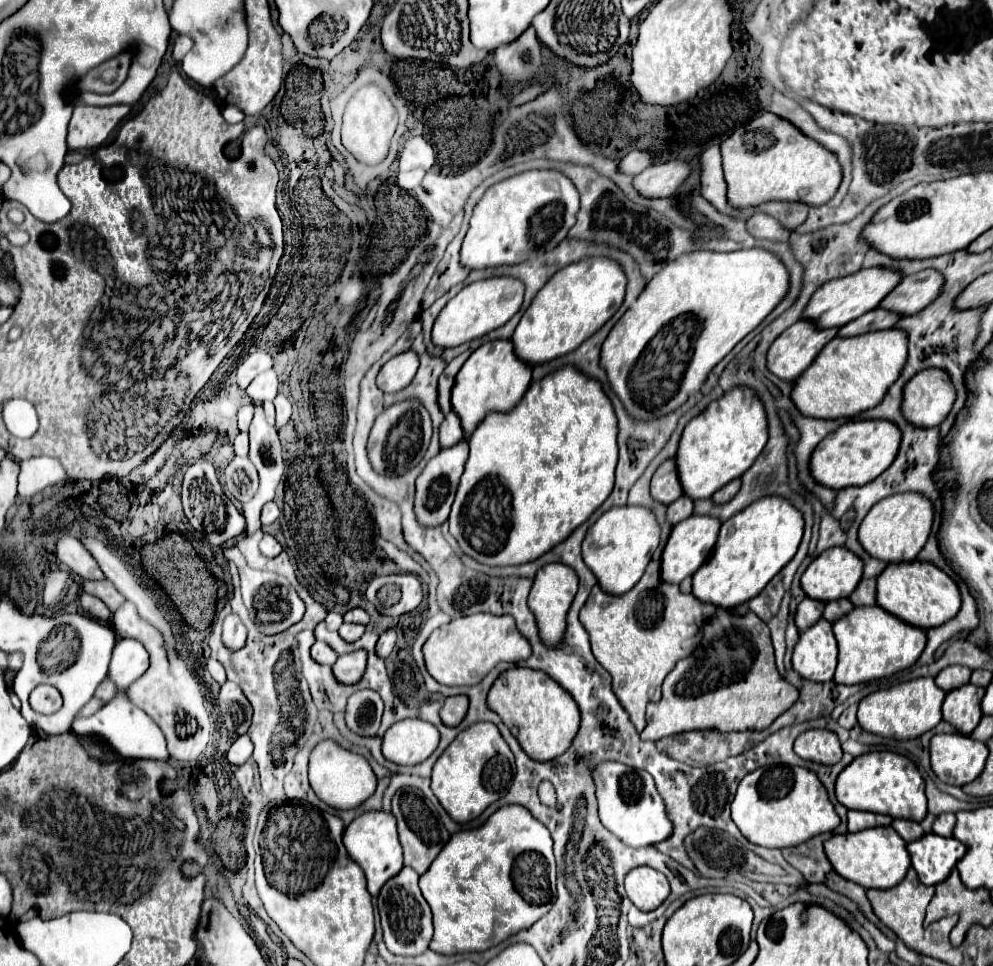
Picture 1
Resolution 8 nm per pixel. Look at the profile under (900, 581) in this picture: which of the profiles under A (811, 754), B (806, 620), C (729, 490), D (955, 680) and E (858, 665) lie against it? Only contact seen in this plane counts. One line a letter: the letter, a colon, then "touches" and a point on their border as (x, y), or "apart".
A: apart
B: apart
C: apart
D: apart
E: touches (900, 618)

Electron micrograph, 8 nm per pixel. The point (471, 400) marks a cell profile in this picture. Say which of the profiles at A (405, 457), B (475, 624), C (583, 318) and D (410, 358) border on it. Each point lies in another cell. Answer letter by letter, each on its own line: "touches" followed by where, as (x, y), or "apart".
A: apart
B: apart
C: touches (517, 355)
D: apart

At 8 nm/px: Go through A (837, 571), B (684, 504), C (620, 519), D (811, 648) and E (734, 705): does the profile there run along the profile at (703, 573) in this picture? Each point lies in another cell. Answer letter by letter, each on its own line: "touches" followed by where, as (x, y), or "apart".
A: apart
B: apart
C: apart
D: apart
E: touches (725, 608)

